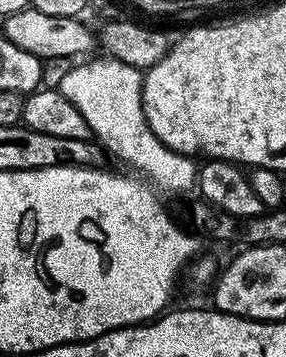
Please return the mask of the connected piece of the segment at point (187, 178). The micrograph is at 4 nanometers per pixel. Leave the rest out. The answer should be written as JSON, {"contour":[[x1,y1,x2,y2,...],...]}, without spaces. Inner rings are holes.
{"contour":[[108,56,94,57,82,64,74,64,71,72,63,79,60,92,67,96,75,108,87,120,89,133,110,155,121,162,134,166,137,170,149,170,149,178,166,186,169,190,185,190,194,185,198,167,193,166,194,159,178,150,167,148,151,132,141,99,142,71,123,64,118,58],[93,61,94,62,89,62]]}

